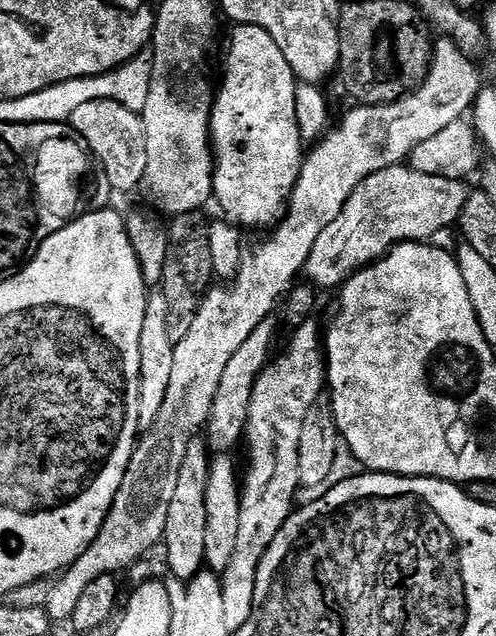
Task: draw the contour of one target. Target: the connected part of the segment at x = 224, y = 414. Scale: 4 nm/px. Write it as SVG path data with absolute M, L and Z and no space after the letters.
M263 320L257 328L250 333L250 337L238 347L232 357L225 360L218 388L212 396L212 404L208 408L208 436L211 446L218 451L231 450L238 441L241 442L244 431L245 416L250 399L250 393L260 370L269 358L268 351L274 337L274 327L271 320Z

